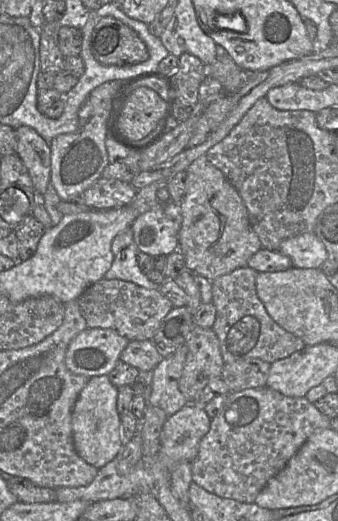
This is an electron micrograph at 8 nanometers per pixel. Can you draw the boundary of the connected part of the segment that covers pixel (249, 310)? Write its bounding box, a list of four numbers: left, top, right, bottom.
[212,266,306,364]

